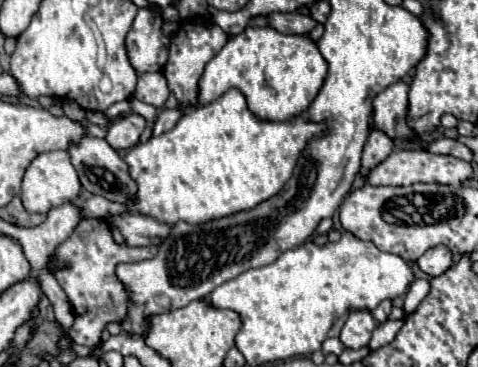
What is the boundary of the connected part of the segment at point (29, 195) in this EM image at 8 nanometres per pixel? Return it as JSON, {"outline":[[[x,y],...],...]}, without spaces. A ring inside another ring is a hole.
{"outline":[[[68,151],[40,153],[30,163],[22,179],[22,203],[30,213],[48,213],[52,207],[74,201],[78,193],[80,193],[80,181],[78,181],[78,173],[74,171],[74,165],[70,163]]]}

